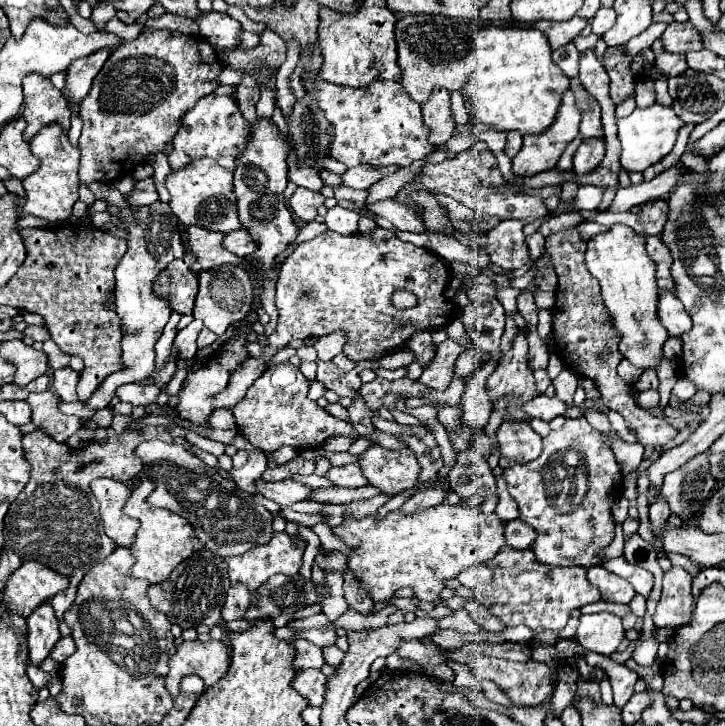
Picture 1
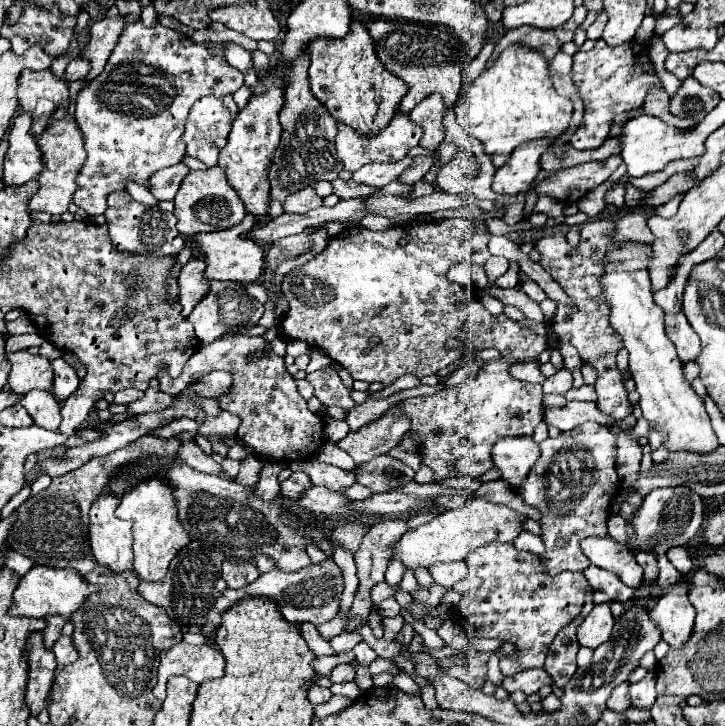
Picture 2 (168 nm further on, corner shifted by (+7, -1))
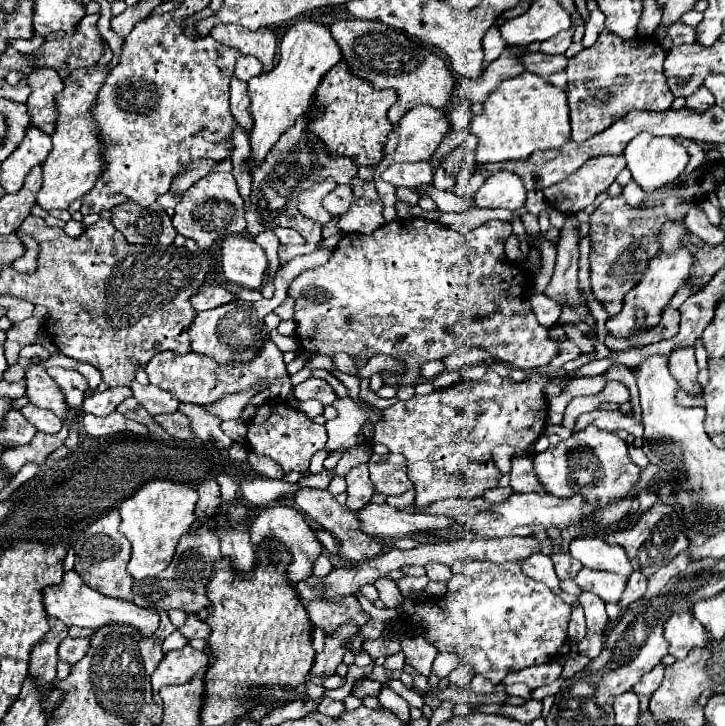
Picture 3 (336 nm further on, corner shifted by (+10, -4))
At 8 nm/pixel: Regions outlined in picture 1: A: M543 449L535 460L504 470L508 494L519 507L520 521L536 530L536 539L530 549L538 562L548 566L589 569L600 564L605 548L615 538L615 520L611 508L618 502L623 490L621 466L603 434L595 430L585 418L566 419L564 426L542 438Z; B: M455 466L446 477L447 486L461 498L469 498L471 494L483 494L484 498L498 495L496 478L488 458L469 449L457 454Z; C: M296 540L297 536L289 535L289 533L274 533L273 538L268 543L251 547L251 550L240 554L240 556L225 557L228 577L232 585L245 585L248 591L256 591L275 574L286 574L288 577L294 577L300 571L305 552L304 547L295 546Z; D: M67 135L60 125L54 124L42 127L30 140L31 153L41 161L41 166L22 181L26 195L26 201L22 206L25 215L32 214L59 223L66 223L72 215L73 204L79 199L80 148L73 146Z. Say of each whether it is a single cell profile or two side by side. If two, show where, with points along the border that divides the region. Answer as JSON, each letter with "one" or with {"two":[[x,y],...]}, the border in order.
{"A":"one","B":"one","C":"one","D":"one"}

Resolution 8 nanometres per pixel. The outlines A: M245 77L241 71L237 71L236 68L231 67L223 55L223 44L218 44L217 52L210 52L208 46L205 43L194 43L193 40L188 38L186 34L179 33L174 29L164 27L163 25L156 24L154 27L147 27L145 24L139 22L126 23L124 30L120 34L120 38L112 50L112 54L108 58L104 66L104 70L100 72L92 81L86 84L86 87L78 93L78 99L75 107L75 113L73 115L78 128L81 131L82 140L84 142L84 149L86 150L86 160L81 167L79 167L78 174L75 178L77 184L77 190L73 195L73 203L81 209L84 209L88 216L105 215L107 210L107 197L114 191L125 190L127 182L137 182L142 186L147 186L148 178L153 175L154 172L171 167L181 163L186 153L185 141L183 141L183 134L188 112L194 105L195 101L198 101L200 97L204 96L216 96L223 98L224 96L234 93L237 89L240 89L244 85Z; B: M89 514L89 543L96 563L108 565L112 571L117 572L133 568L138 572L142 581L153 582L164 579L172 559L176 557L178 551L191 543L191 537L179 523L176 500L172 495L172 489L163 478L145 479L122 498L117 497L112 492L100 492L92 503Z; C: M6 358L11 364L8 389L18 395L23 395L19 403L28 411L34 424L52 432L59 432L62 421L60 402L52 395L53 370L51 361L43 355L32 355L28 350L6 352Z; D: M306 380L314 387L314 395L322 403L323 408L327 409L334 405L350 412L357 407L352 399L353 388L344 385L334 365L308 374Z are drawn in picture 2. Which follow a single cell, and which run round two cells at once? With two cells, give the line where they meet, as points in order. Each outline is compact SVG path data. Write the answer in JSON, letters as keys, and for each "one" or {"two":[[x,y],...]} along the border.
{"A":"one","B":{"two":[[121,498],[114,513],[118,517],[129,518],[132,522],[133,567]]},"C":{"two":[[50,390],[32,388],[23,396]]},"D":"one"}

